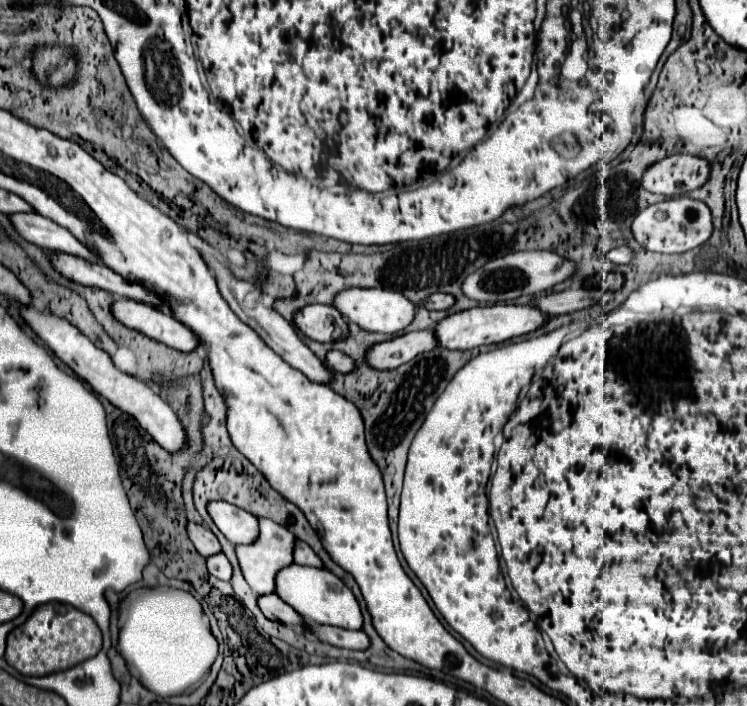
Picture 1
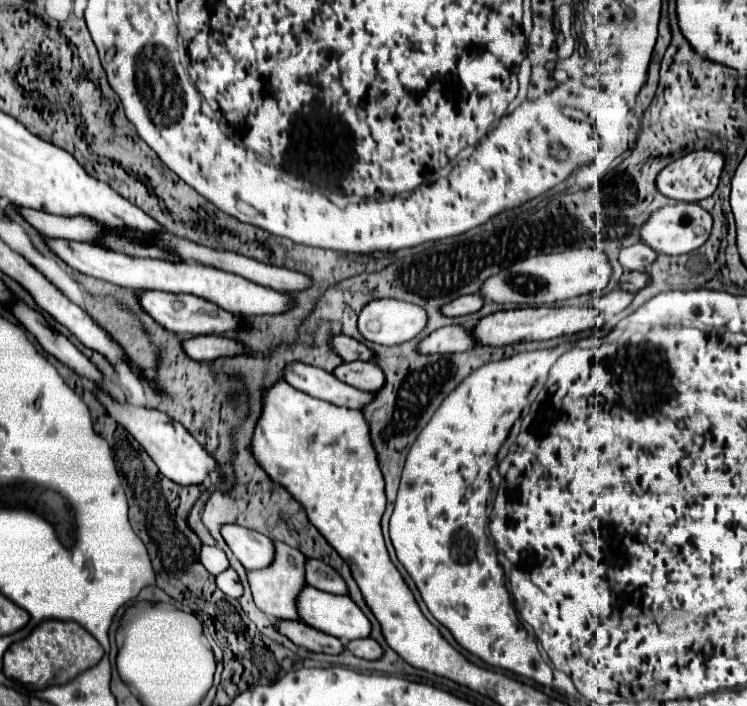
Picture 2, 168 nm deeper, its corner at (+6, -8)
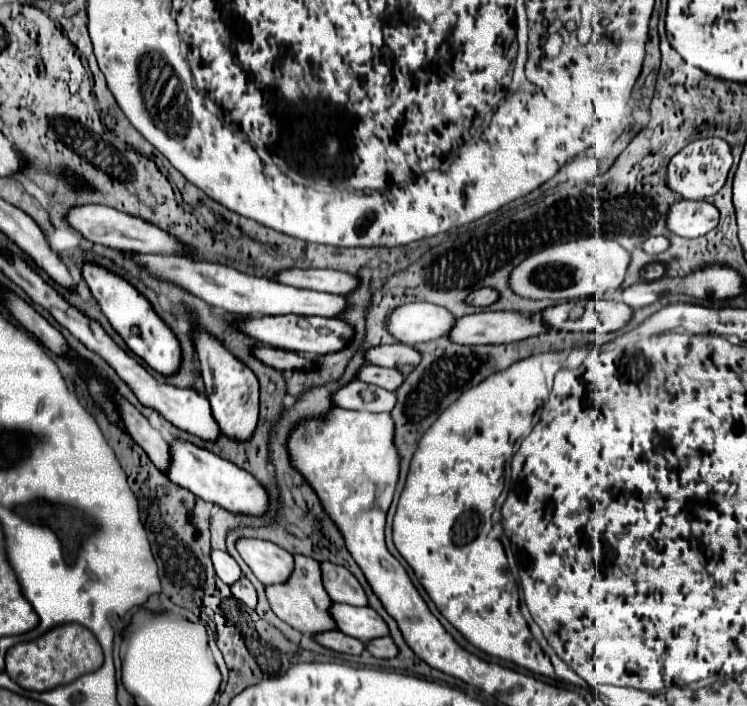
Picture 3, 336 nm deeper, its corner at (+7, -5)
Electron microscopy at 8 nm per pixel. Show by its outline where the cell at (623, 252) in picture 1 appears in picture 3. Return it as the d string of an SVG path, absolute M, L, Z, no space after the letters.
M649 237L649 239L641 245L641 249L645 249L645 253L651 253L651 255L663 253L667 247L669 247L669 239L667 239L667 237Z

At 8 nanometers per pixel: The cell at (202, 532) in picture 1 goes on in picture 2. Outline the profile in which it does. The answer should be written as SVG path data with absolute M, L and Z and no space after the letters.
M202 546L200 562L202 562L204 568L206 568L210 574L214 574L214 576L218 576L218 572L224 572L226 566L230 566L226 554L224 554L222 548L218 548L218 546Z

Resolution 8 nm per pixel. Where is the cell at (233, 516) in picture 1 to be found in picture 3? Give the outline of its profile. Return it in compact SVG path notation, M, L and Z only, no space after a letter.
M241 537L237 551L263 585L281 583L293 571L293 555L271 541Z

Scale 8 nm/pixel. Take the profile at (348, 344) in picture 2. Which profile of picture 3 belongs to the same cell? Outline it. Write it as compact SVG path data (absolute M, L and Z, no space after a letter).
M403 343L397 345L377 345L365 351L365 359L371 365L379 365L379 367L393 367L397 371L401 371L403 375L409 373L409 369L413 369L417 365L419 353Z

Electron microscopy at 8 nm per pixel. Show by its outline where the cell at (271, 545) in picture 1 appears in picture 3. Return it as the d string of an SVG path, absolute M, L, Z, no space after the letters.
M295 555L295 569L289 575L289 581L283 583L275 583L275 585L265 585L265 595L267 601L273 609L273 613L285 621L287 625L291 625L293 629L307 633L307 635L315 635L321 631L329 631L335 629L333 619L329 617L329 595L325 593L323 585L321 585L321 569L319 563L313 557L305 557L305 555Z

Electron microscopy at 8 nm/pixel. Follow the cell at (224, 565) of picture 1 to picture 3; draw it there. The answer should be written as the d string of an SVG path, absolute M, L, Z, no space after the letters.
M241 577L239 581L235 581L231 585L231 593L235 599L239 599L241 603L245 603L247 607L255 607L257 605L257 593L255 593L255 587L249 583L247 577Z

